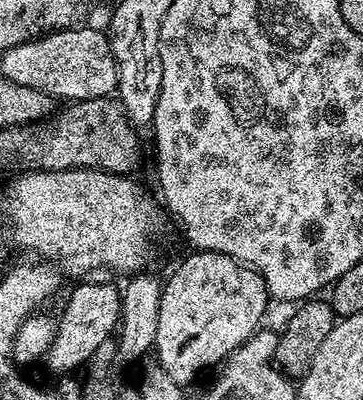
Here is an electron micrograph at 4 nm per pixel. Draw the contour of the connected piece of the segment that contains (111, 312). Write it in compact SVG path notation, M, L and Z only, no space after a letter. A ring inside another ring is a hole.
M84 279L68 297L64 305L64 314L59 314L56 322L54 343L44 352L43 364L48 364L52 373L68 373L71 369L79 367L83 361L88 361L117 332L120 324L120 295L121 290L116 289L108 279Z

